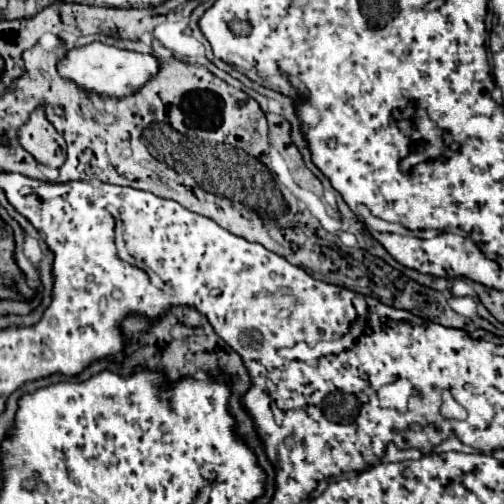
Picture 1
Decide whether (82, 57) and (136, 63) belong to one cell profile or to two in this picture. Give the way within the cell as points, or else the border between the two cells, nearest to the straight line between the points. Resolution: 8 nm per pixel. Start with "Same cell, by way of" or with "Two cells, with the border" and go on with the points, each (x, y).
Same cell, by way of (109, 60)

